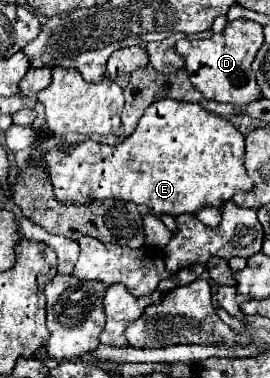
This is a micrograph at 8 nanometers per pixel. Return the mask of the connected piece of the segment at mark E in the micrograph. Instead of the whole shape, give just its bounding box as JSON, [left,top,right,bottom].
[33,99,253,217]

